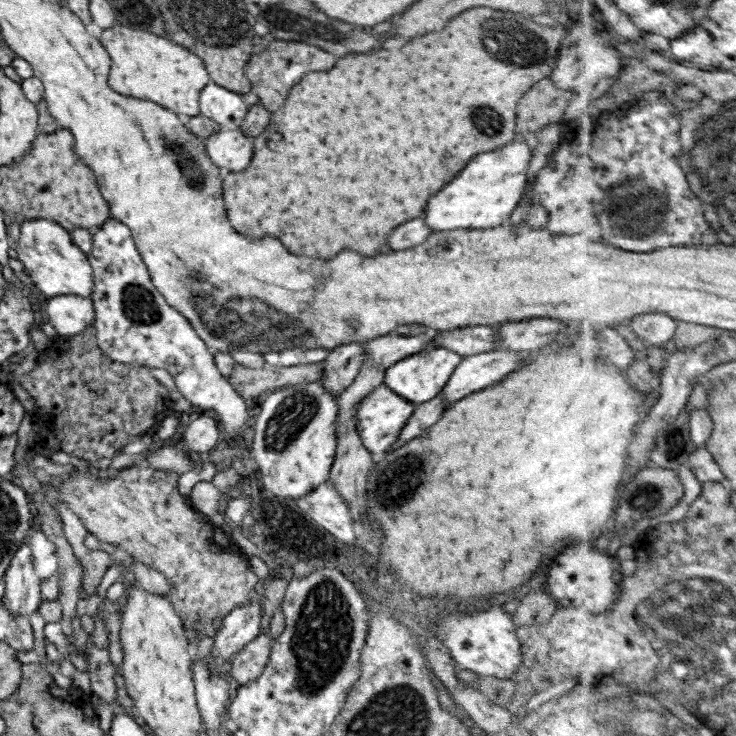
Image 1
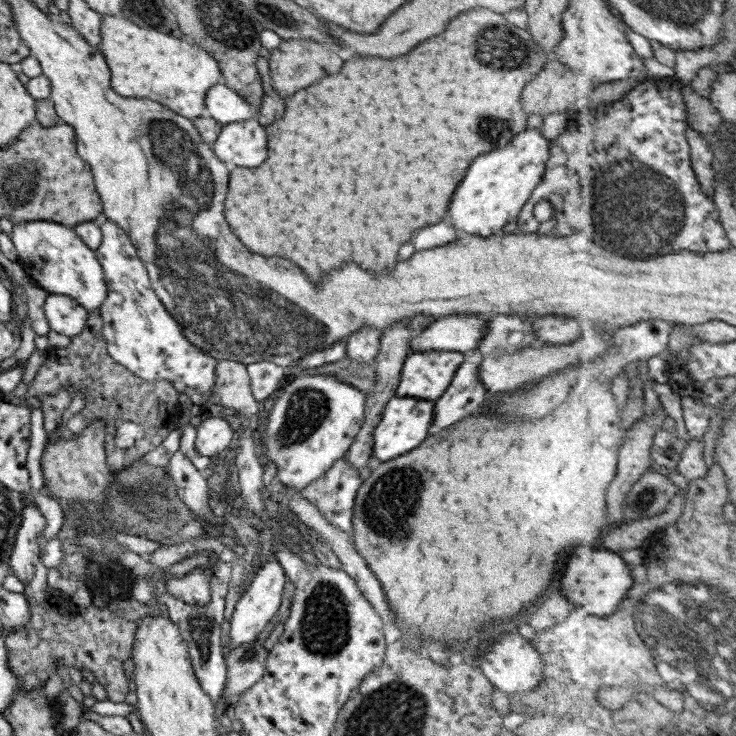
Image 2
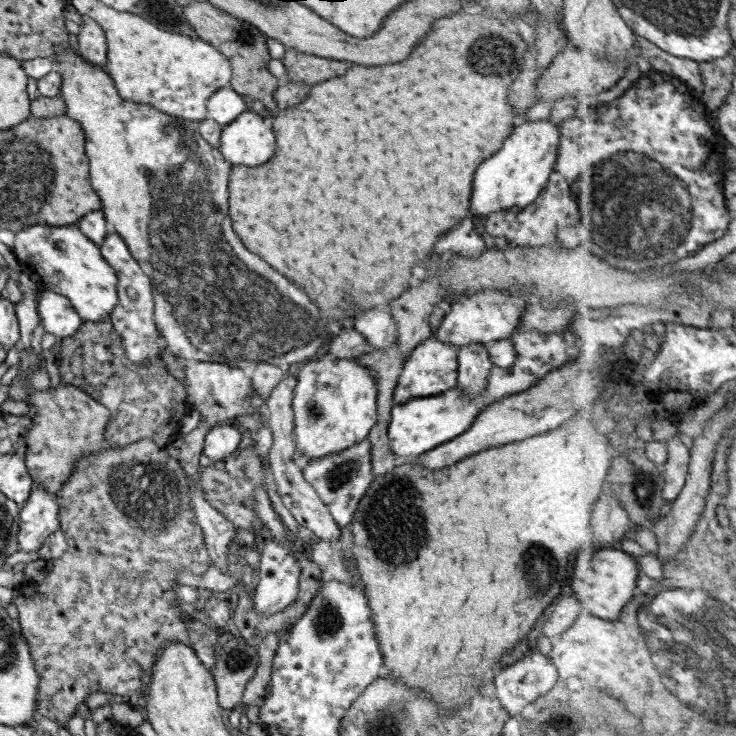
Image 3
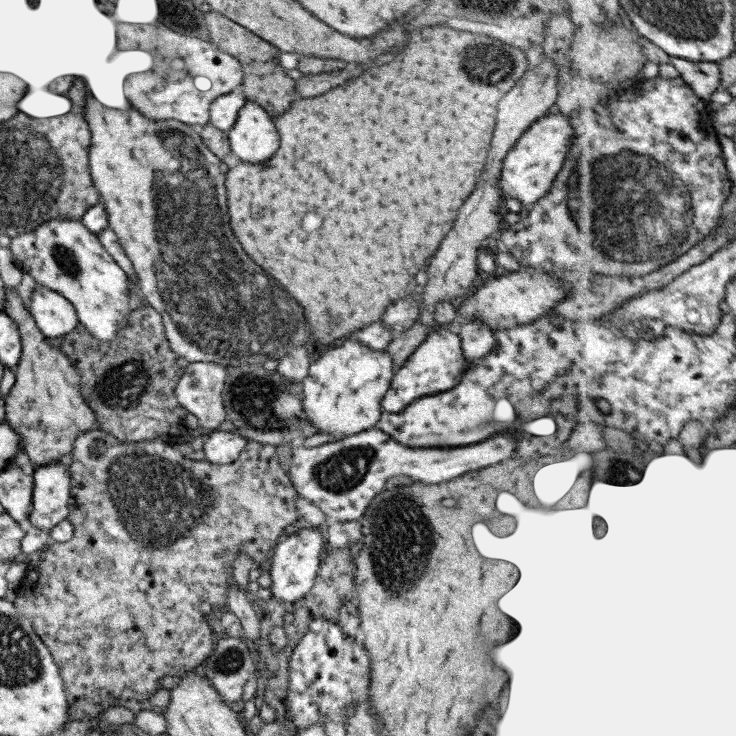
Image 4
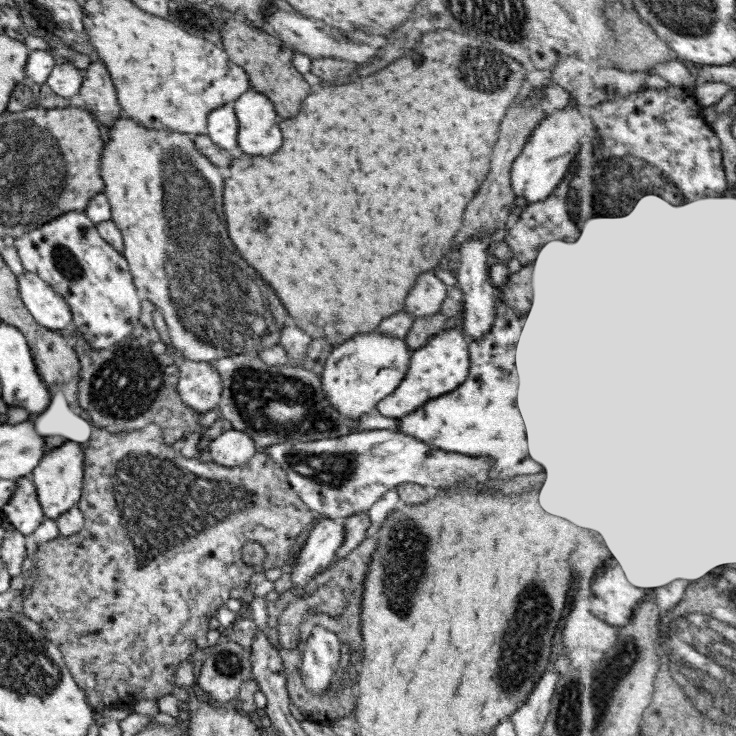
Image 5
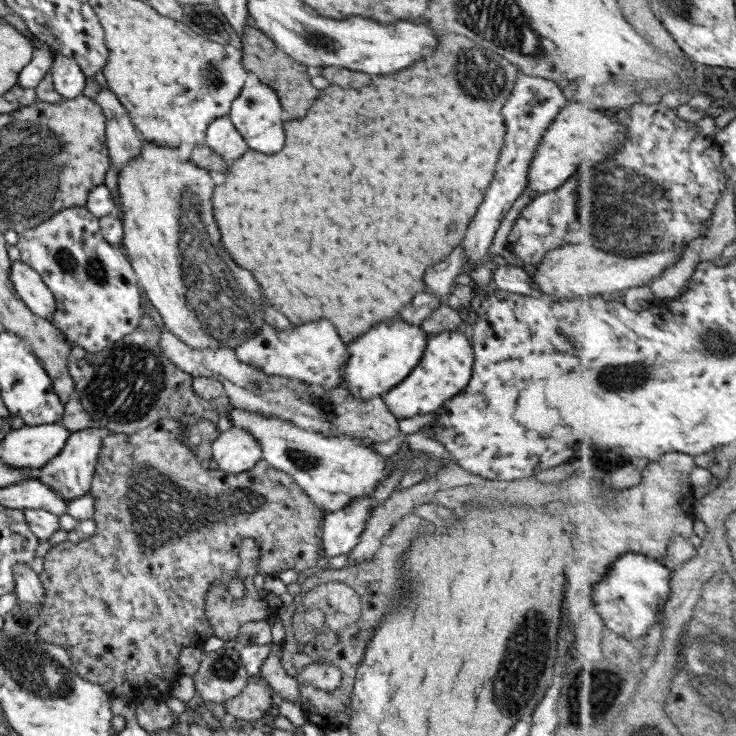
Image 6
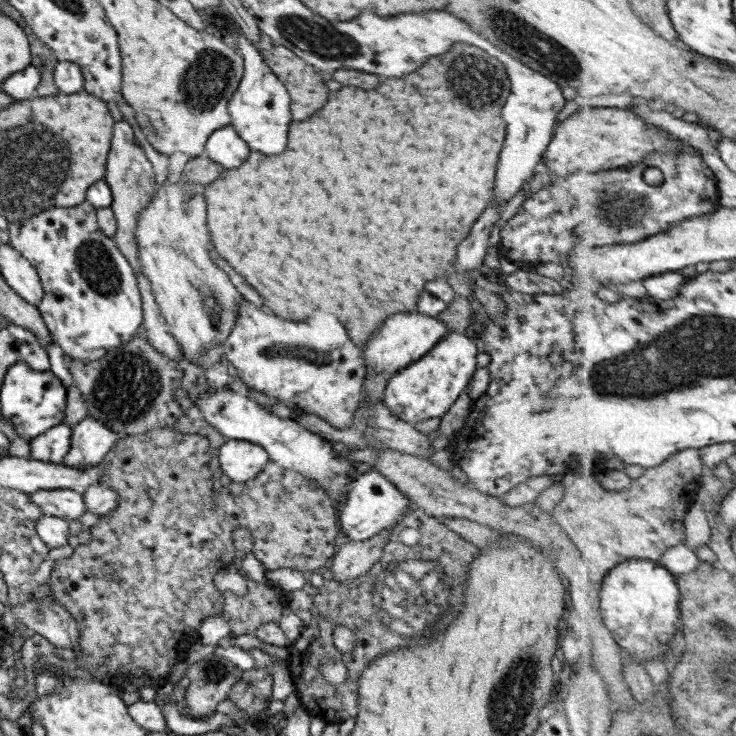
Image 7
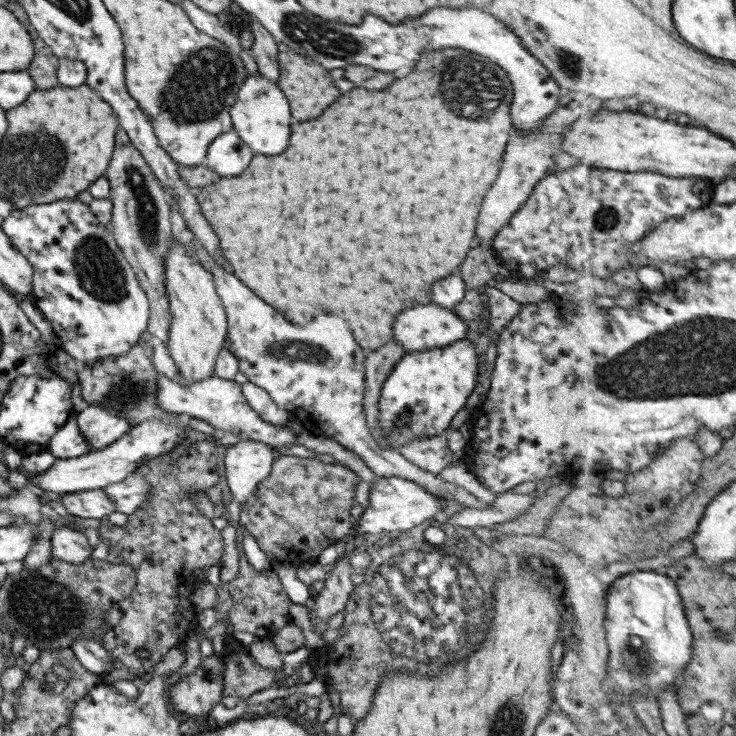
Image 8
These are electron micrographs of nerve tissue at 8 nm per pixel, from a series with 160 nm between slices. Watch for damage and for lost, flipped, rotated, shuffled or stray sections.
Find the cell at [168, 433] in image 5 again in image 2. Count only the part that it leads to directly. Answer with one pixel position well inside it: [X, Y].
[118, 396]

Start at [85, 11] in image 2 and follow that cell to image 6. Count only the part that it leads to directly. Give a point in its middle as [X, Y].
[124, 143]

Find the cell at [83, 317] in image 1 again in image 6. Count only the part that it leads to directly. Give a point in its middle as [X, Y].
[35, 295]

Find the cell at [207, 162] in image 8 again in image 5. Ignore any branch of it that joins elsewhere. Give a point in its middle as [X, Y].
[222, 127]

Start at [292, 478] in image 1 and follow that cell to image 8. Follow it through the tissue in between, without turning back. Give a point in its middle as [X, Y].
[419, 329]

